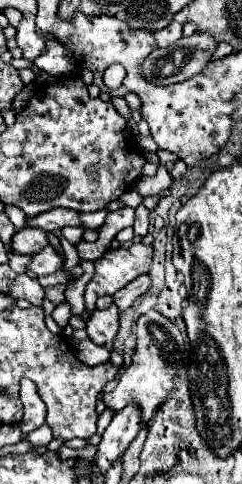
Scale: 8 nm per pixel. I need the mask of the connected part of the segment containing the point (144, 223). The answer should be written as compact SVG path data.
M138 205L136 207L136 219L134 219L134 233L136 235L140 235L140 237L144 237L146 233L148 233L148 225L150 225L150 221L148 221L148 209L144 207L144 205Z

